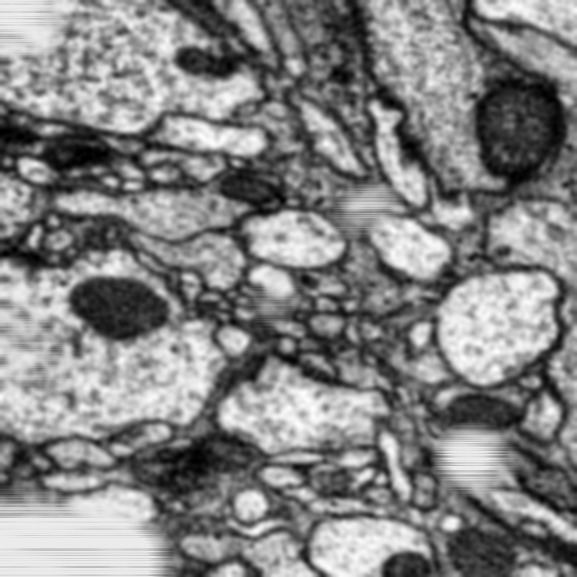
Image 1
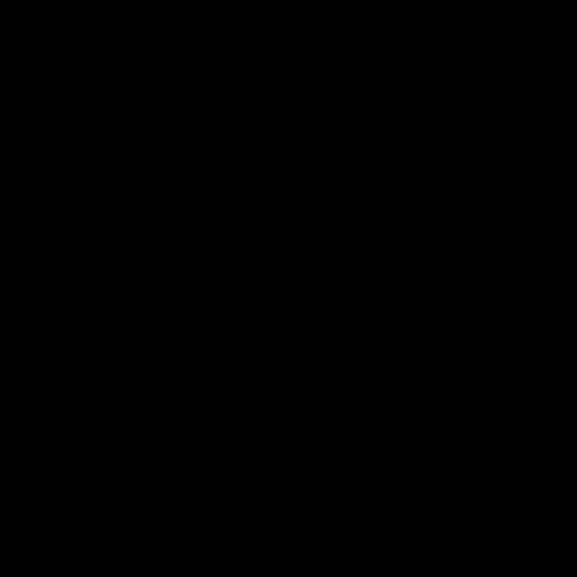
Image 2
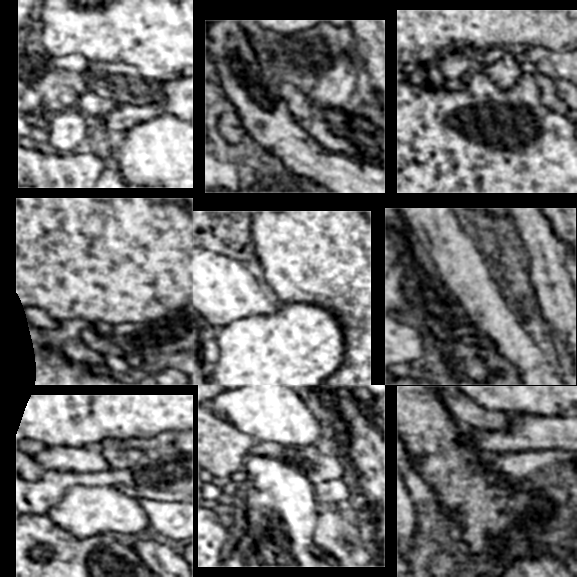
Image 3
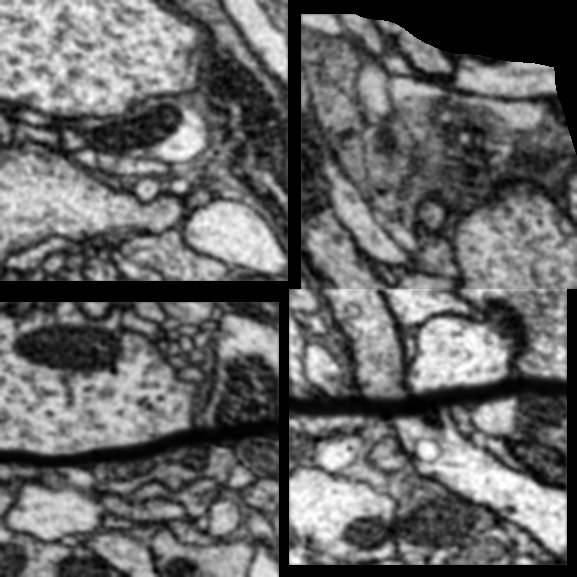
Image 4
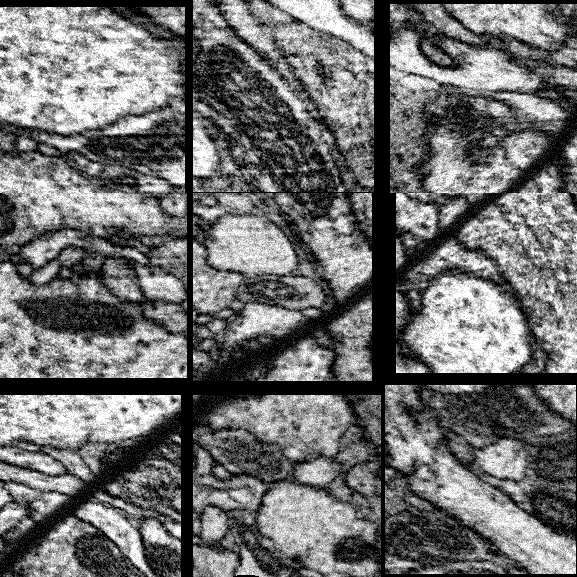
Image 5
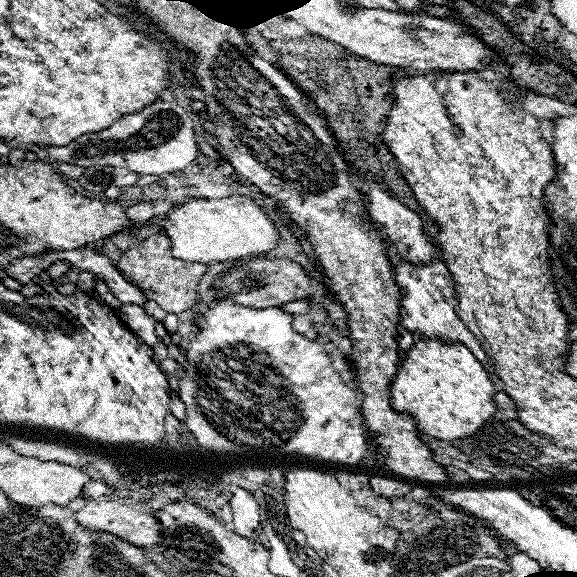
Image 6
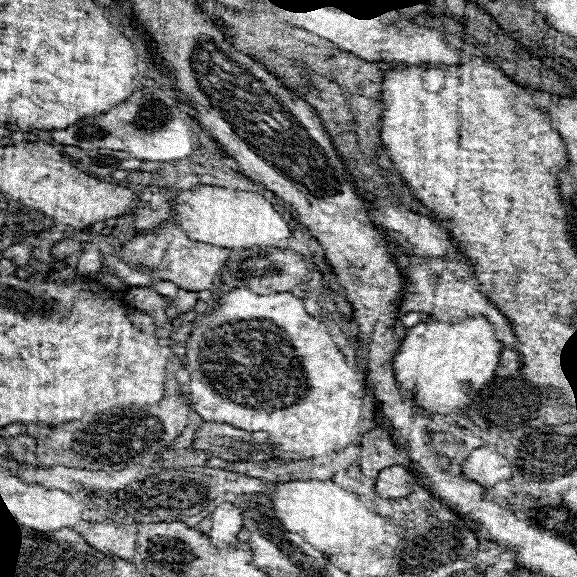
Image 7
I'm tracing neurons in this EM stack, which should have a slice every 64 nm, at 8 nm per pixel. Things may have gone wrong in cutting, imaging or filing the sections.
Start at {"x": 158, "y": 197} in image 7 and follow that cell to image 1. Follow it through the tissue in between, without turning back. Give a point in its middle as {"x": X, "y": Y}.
{"x": 164, "y": 176}

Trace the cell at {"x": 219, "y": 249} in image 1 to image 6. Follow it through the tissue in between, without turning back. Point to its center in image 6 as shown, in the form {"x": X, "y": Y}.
{"x": 173, "y": 286}

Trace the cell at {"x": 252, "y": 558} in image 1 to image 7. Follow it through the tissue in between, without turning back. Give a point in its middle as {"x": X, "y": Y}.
{"x": 170, "y": 550}

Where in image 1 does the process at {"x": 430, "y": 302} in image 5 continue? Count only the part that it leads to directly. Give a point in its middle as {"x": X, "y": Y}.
{"x": 491, "y": 325}

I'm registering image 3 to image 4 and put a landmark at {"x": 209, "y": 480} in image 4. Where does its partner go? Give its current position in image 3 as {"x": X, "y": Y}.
{"x": 47, "y": 99}

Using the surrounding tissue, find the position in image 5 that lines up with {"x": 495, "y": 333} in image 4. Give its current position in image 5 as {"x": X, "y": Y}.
{"x": 520, "y": 292}

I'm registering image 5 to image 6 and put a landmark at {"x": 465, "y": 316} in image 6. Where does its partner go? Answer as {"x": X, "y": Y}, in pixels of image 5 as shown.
{"x": 479, "y": 251}

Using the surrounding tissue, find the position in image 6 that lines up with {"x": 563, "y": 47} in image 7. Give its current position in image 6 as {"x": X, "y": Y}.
{"x": 571, "y": 51}

